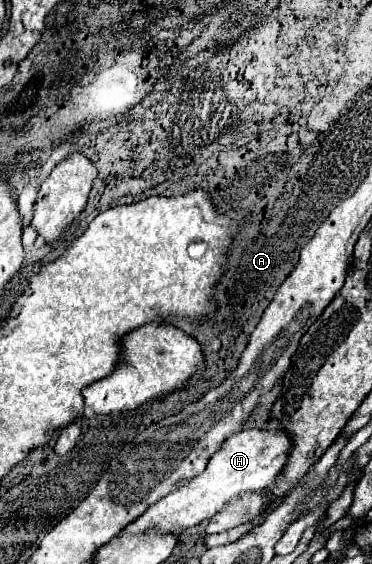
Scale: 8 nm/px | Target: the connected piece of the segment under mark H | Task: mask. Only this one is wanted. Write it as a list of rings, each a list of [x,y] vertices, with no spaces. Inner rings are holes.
[[[245,429],[239,431],[237,435],[231,435],[229,439],[223,441],[219,451],[215,451],[209,457],[209,463],[201,475],[195,475],[189,479],[189,483],[177,487],[169,495],[161,497],[157,503],[149,505],[147,511],[137,517],[131,525],[123,529],[127,535],[137,535],[137,533],[181,533],[193,525],[199,525],[205,519],[211,519],[223,503],[229,499],[237,497],[239,493],[261,493],[277,475],[281,473],[281,467],[287,463],[291,439],[283,431],[267,429]]]

